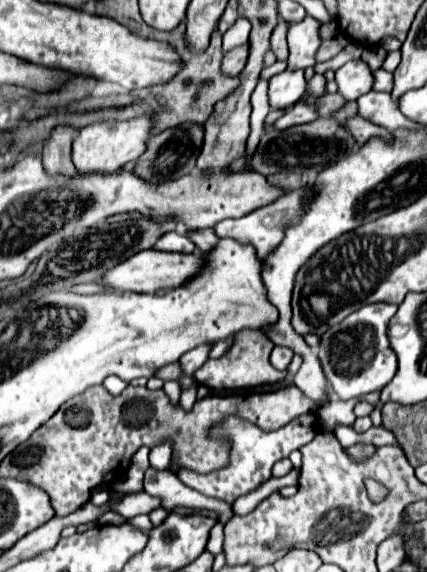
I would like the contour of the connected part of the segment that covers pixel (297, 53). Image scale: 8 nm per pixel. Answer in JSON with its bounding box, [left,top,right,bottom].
[287,18,321,70]

